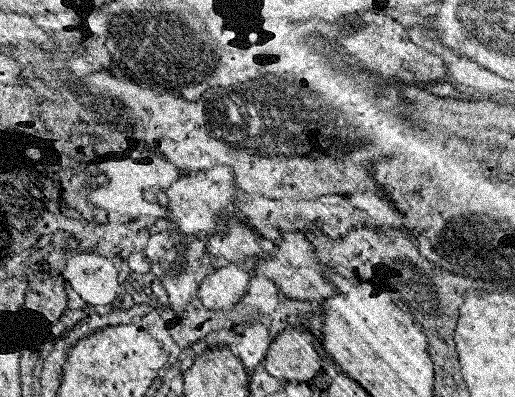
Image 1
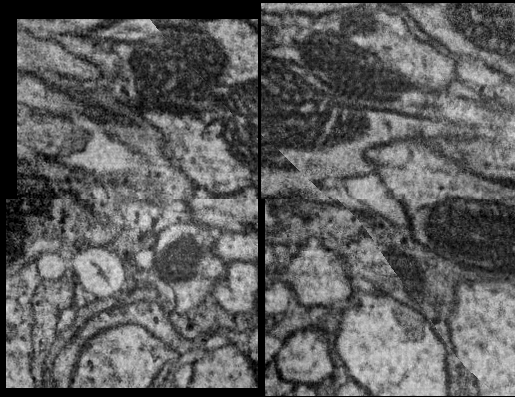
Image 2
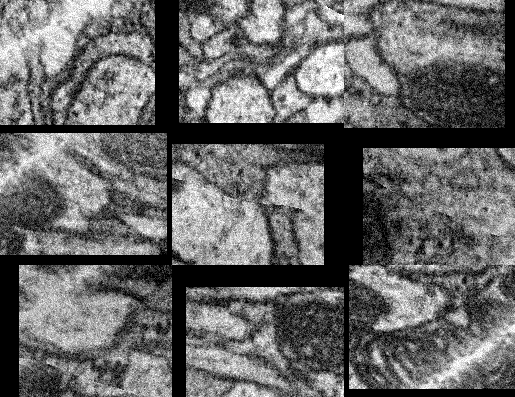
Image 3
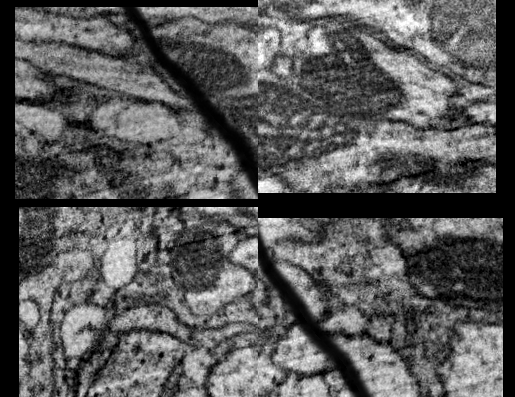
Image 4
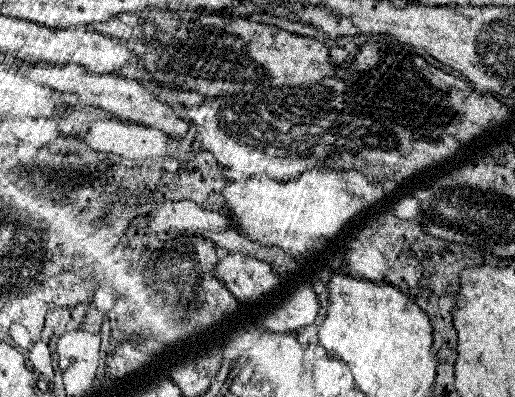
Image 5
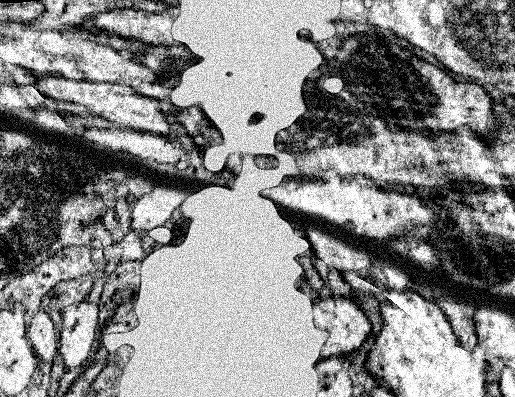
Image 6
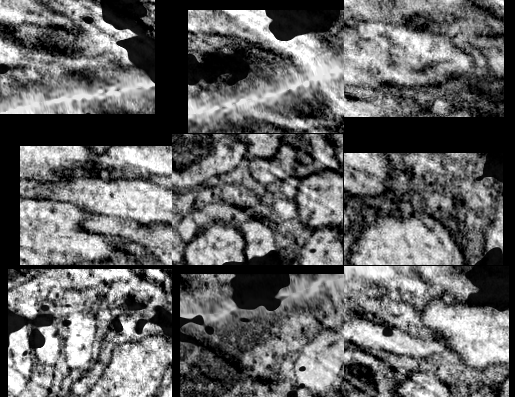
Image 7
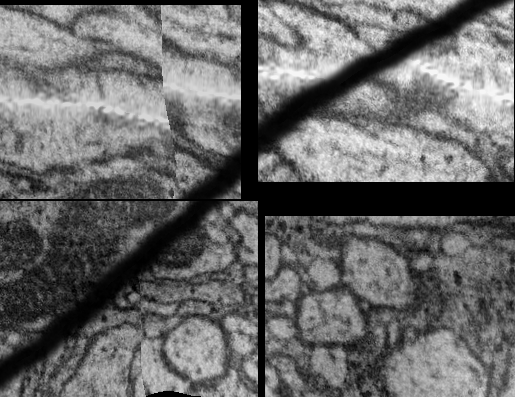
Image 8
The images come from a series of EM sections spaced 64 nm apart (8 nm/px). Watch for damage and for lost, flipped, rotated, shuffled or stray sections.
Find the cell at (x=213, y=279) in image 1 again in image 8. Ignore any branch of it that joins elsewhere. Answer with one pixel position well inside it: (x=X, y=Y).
(x=285, y=287)

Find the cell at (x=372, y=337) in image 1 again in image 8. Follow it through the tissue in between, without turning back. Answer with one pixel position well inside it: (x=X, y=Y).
(x=441, y=385)

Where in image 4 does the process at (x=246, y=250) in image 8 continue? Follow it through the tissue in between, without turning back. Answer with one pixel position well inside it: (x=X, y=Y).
(x=253, y=254)

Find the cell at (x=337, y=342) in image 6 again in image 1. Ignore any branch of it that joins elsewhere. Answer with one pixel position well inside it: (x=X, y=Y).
(x=291, y=358)

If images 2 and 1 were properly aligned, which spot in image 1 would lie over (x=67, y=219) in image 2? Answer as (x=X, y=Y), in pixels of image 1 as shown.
(x=60, y=224)

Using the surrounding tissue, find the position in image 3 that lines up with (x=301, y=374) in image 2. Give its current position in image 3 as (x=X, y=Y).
(x=316, y=91)

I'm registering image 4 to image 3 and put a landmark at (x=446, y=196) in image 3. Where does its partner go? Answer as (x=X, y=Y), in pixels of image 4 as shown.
(x=139, y=178)

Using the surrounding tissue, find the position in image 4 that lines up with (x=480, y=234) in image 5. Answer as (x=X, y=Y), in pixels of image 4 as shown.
(x=481, y=292)

